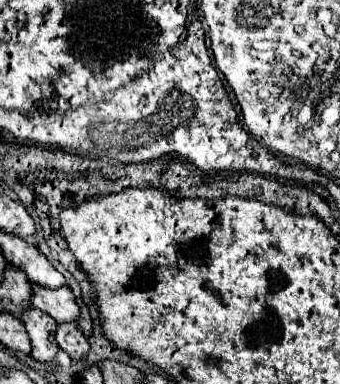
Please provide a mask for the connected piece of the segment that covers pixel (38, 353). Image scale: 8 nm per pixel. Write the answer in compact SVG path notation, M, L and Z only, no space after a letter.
M31 309L25 311L23 315L19 315L19 319L25 323L25 329L31 337L33 343L33 359L41 361L41 363L51 363L57 357L59 345L53 337L53 331L57 329L57 323L53 317L49 317L47 313L41 313L39 309Z

